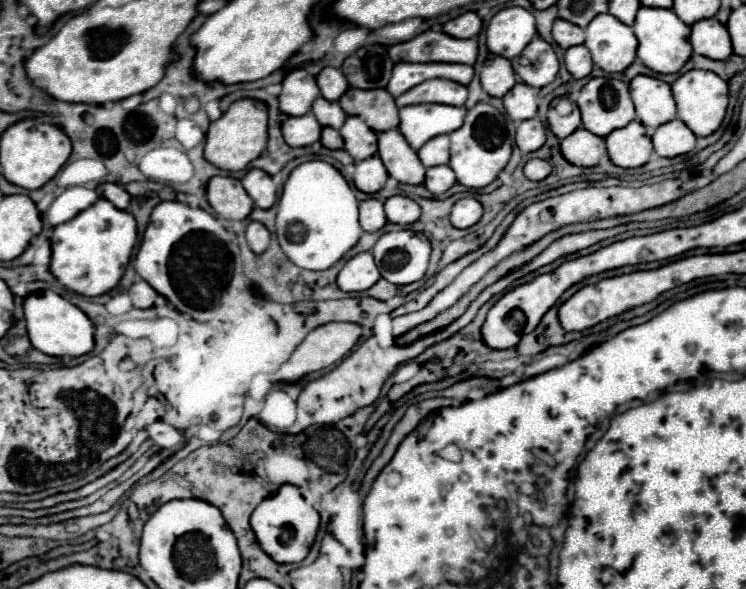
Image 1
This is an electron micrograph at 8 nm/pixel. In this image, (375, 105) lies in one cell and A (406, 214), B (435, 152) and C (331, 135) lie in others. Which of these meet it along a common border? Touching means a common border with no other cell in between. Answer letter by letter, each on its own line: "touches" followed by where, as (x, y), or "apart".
A: apart
B: apart
C: apart

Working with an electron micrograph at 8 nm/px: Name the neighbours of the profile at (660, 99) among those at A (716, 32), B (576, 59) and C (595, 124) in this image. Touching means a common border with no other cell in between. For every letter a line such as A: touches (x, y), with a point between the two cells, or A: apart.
A: apart
B: apart
C: touches (634, 108)

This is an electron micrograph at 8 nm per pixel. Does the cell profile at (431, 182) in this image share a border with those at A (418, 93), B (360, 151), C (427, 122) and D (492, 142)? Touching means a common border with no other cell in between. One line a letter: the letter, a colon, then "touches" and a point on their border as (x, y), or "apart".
A: apart
B: apart
C: apart
D: touches (453, 171)

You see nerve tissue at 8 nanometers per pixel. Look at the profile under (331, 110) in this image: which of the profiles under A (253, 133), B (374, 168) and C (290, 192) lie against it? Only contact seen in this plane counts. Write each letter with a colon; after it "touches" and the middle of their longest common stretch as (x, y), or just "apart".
A: apart
B: apart
C: apart

